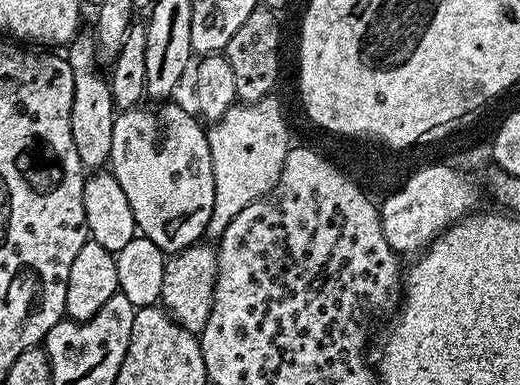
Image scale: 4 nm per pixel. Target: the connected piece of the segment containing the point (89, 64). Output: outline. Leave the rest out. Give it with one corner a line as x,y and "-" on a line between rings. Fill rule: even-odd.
77,35
67,49
66,59
74,70
74,102
70,114
70,130
74,134
74,146
78,146
78,154
85,169
100,170
112,158
112,131
118,110
112,105
112,91
107,79
96,73
98,55
95,39
91,35

